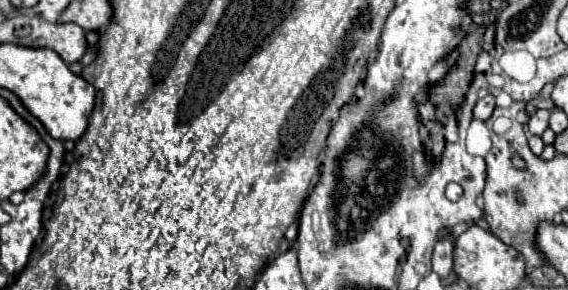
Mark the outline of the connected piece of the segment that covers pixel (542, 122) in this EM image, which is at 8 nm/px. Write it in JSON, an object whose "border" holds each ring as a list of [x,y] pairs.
{"border":[[[537,109],[537,111],[531,115],[527,127],[529,127],[529,131],[531,131],[533,135],[543,135],[543,131],[549,127],[549,111],[547,111],[547,109]]]}

